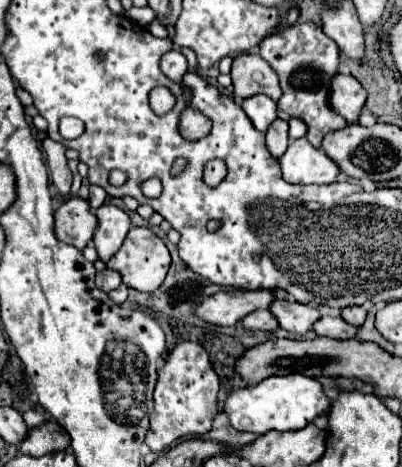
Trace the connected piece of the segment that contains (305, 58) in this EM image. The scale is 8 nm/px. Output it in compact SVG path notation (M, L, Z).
M295 23L279 33L269 35L259 45L259 55L275 69L281 83L281 99L277 101L279 109L291 117L299 117L307 125L307 141L313 147L321 147L323 137L329 131L343 129L347 121L337 115L329 105L331 79L337 75L339 67L339 49L315 23Z

